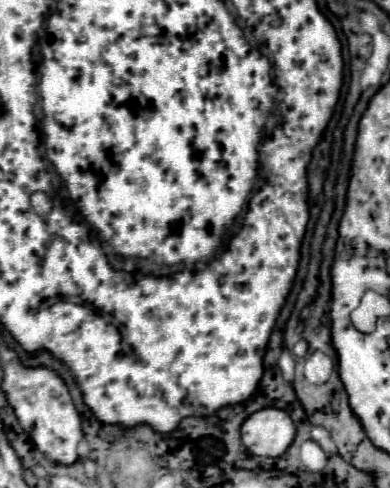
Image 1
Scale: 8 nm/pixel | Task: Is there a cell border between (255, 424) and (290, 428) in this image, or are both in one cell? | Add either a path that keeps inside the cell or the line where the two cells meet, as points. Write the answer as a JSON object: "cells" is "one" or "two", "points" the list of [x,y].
{"cells":"one","points":[[281,425]]}

